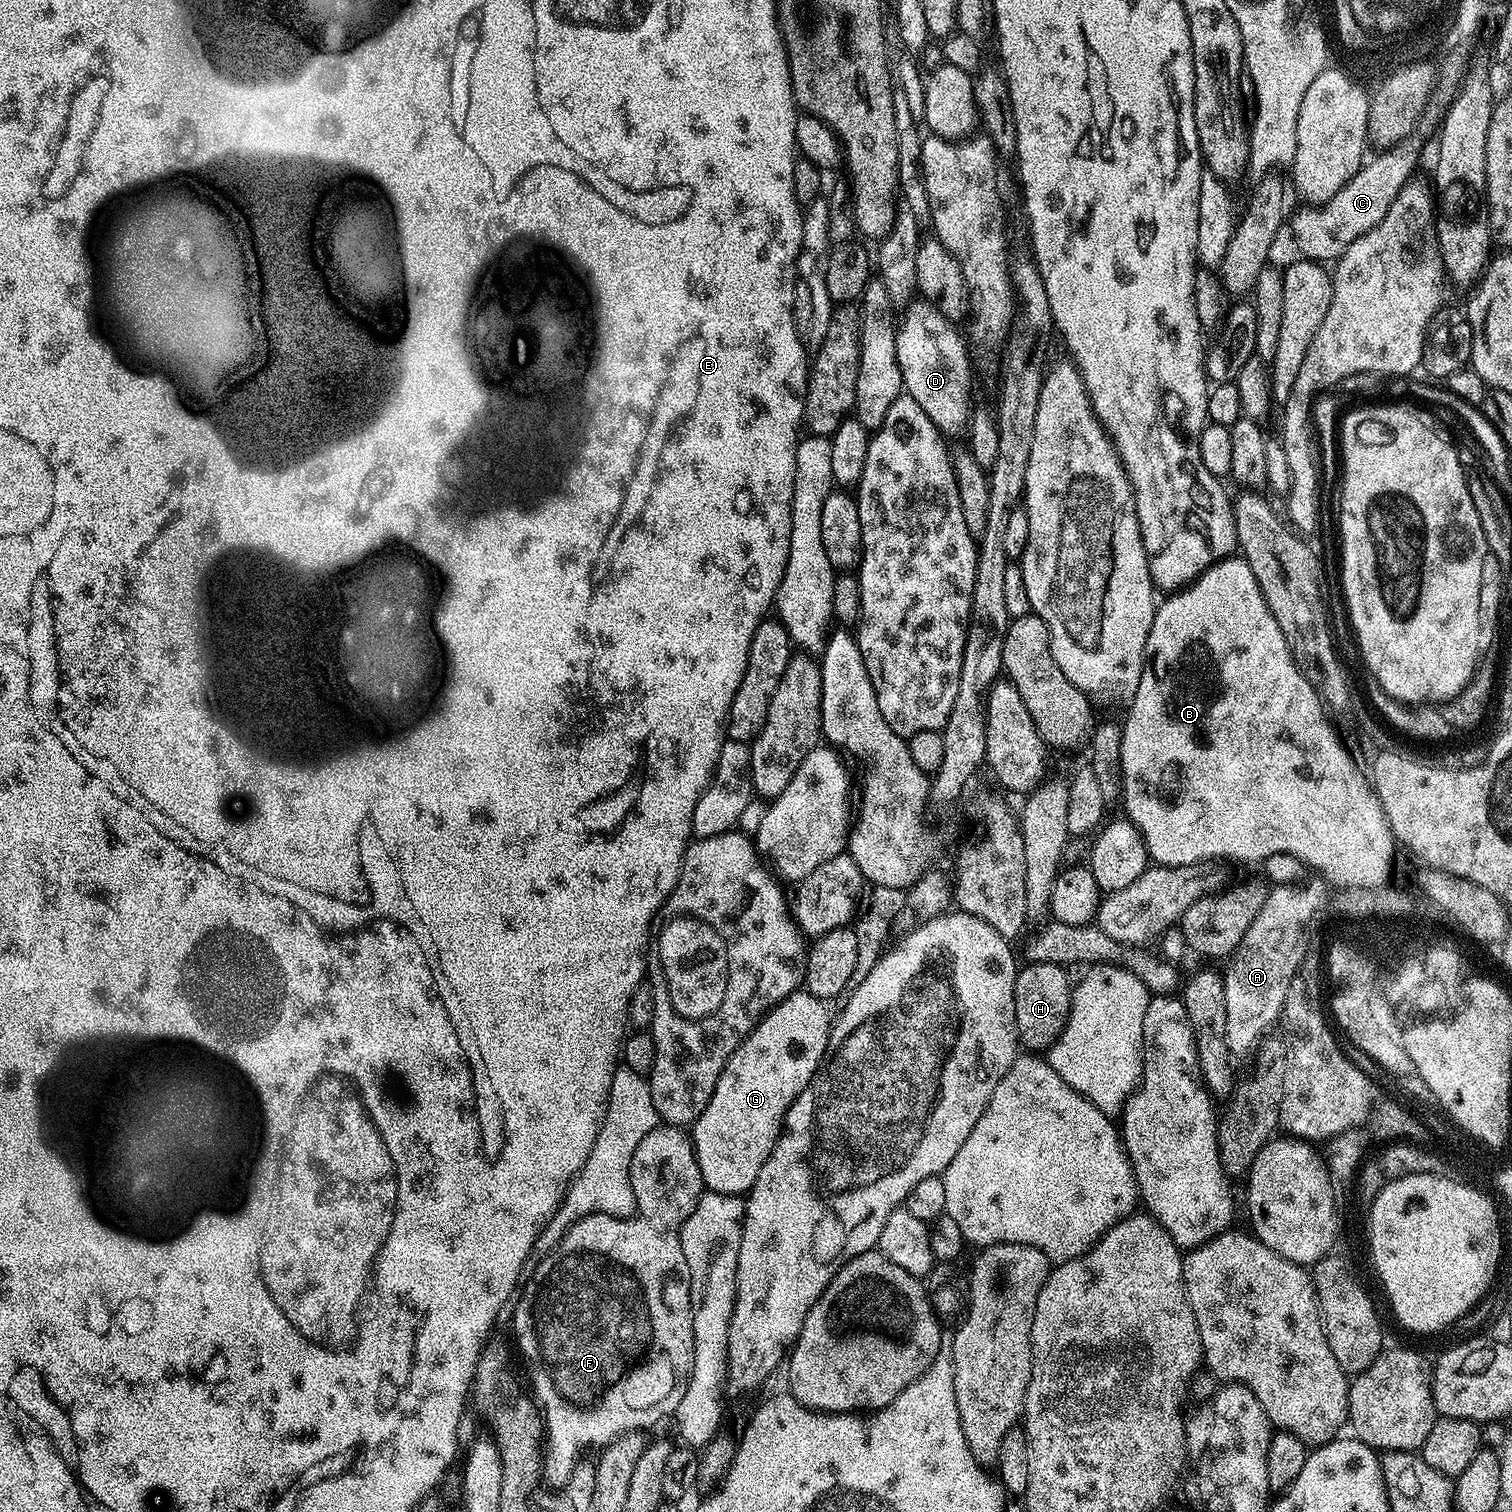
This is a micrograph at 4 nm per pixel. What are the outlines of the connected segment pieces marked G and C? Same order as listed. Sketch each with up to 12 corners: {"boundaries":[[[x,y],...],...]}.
{"boundaries":[[[790,993],[690,1128],[707,1191],[754,1186],[824,1061],[825,1001]],[[1427,133],[1369,157],[1327,203],[1290,220],[1301,255],[1335,261],[1382,222]]]}

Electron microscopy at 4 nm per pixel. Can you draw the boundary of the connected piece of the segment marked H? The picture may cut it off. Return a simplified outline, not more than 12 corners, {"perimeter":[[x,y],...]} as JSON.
{"perimeter":[[1025,963],[1014,988],[1017,1041],[1044,1054],[1072,1009],[1065,965]]}

